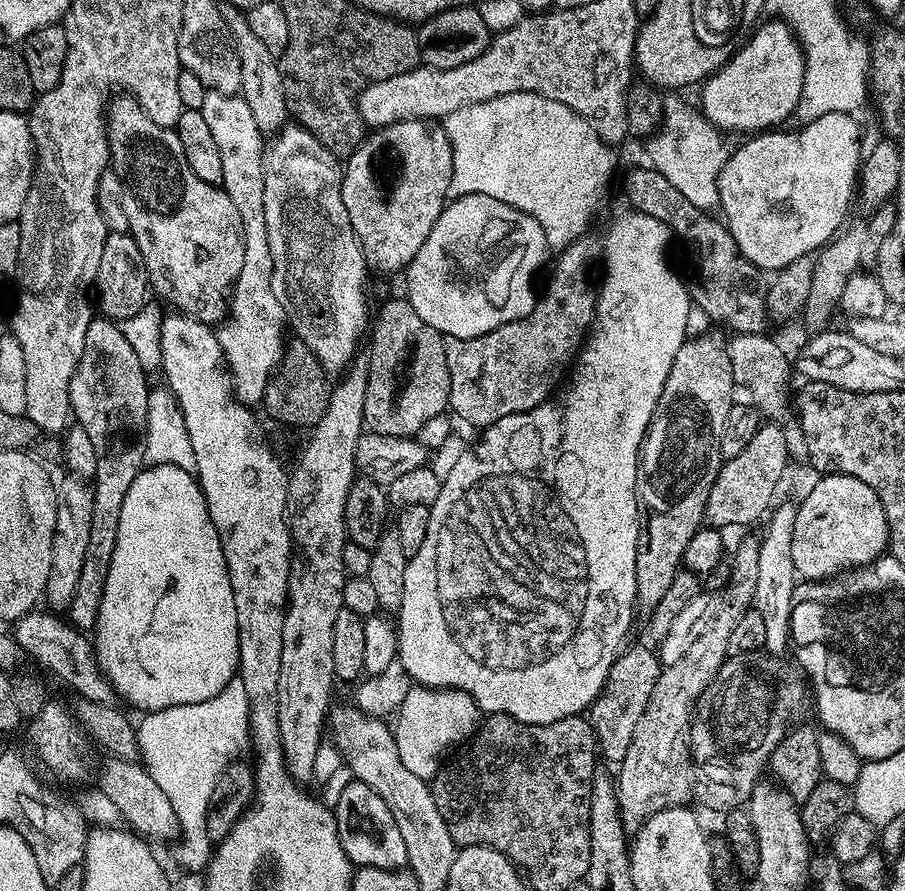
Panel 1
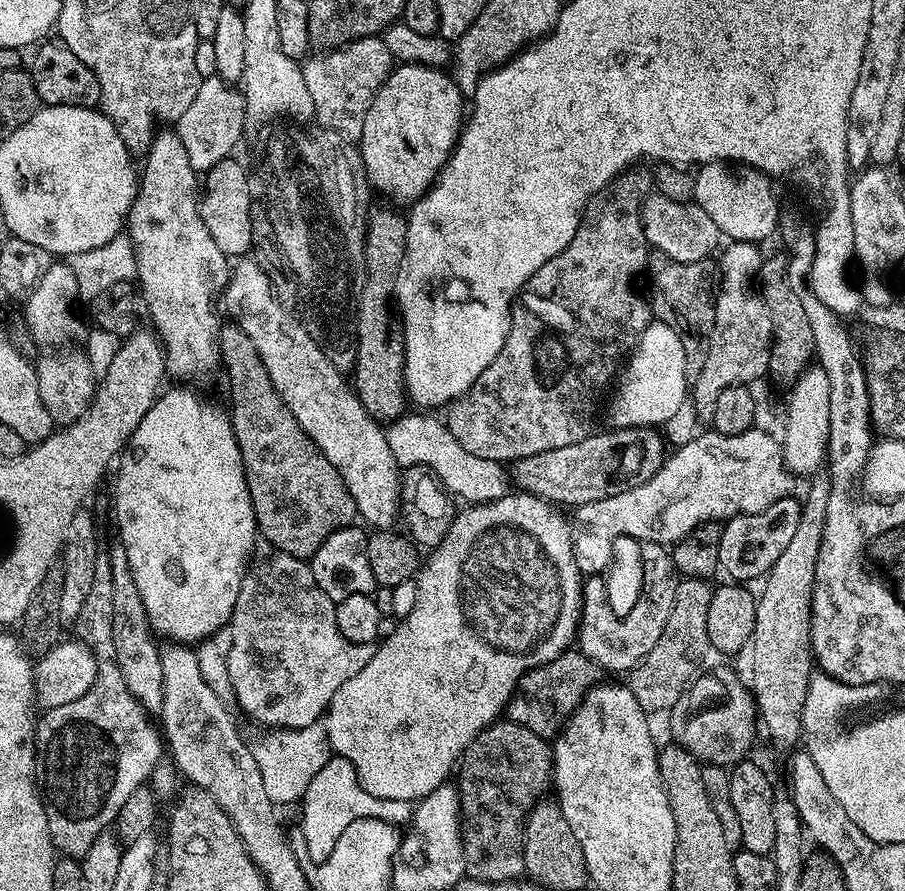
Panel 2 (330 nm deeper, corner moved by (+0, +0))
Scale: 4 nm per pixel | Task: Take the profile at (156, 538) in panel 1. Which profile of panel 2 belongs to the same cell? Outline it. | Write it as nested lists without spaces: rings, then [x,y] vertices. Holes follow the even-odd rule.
[[[176,386],[180,388],[172,388],[161,391],[156,397],[156,401],[150,406],[150,410],[146,410],[146,414],[142,418],[142,422],[138,426],[138,430],[134,430],[134,434],[129,436],[127,445],[119,457],[118,465],[120,464],[120,473],[116,476],[116,528],[120,531],[118,536],[118,543],[126,550],[126,558],[130,562],[130,570],[134,574],[134,582],[138,585],[138,594],[142,596],[142,606],[146,608],[146,614],[148,615],[148,622],[152,627],[153,633],[159,634],[160,632],[169,641],[177,644],[187,644],[189,646],[195,646],[204,640],[208,636],[213,636],[218,629],[225,627],[232,619],[232,611],[234,610],[234,602],[238,602],[238,590],[242,590],[242,578],[245,572],[248,571],[250,561],[253,559],[254,553],[252,553],[252,547],[255,546],[256,540],[258,541],[258,529],[256,526],[256,515],[254,514],[254,506],[250,502],[250,490],[248,489],[248,483],[246,482],[246,474],[244,473],[244,467],[242,466],[242,454],[238,450],[238,442],[236,441],[236,435],[232,429],[232,417],[227,411],[224,412],[216,404],[211,404],[208,400],[203,400],[196,392],[191,392],[191,387],[188,386]]]

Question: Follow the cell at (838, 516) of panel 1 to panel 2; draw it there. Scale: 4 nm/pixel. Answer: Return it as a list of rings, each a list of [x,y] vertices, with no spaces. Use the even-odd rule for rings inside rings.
[[[788,495],[774,502],[761,513],[746,513],[727,521],[722,527],[722,543],[718,545],[720,568],[728,571],[733,581],[752,582],[755,576],[763,577],[778,562],[798,527],[801,501]]]

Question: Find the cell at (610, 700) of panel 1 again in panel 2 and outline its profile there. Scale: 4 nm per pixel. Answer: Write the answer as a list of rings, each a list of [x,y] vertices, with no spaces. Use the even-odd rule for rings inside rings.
[[[569,650],[558,654],[553,660],[524,672],[520,680],[517,680],[516,688],[508,699],[507,719],[514,724],[526,726],[526,730],[534,730],[534,734],[547,737],[548,732],[557,731],[558,721],[561,718],[571,716],[588,689],[601,679],[600,675],[602,669],[593,660],[586,658],[583,652]],[[556,719],[558,719],[557,724]]]

